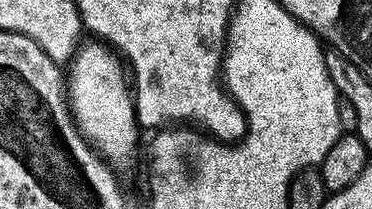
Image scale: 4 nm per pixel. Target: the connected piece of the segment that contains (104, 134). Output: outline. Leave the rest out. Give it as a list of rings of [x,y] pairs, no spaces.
[[[83,43],[68,65],[70,111],[74,113],[74,120],[83,136],[107,161],[130,160],[138,148],[140,133],[134,93],[123,61],[105,43],[90,43],[94,44]]]

